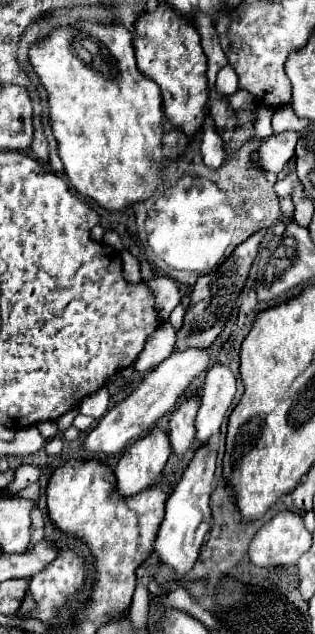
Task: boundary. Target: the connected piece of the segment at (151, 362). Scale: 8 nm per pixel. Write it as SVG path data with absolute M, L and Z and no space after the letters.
M159 323L159 327L147 337L145 349L135 361L137 371L151 371L155 369L161 361L165 361L173 353L175 345L175 331L169 327L169 323Z

